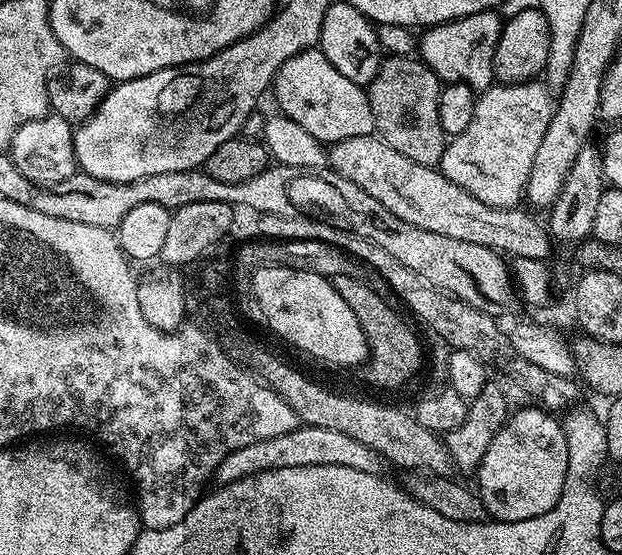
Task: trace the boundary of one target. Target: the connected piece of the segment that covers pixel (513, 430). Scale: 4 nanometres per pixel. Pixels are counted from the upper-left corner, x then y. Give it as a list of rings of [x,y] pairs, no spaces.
[[[531,404],[528,410],[514,411],[493,436],[477,471],[477,493],[496,522],[533,520],[533,516],[545,516],[561,500],[568,468],[569,444],[562,421]]]

